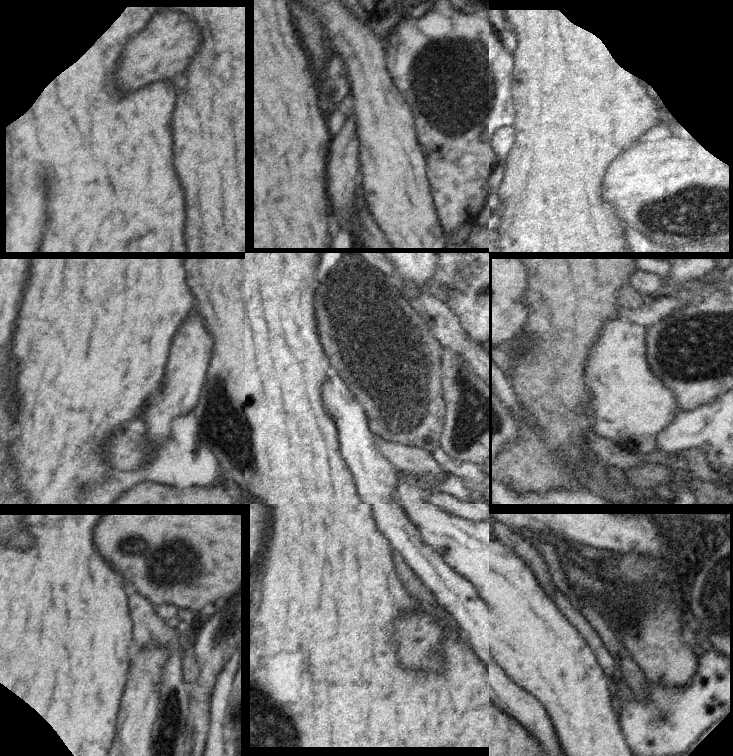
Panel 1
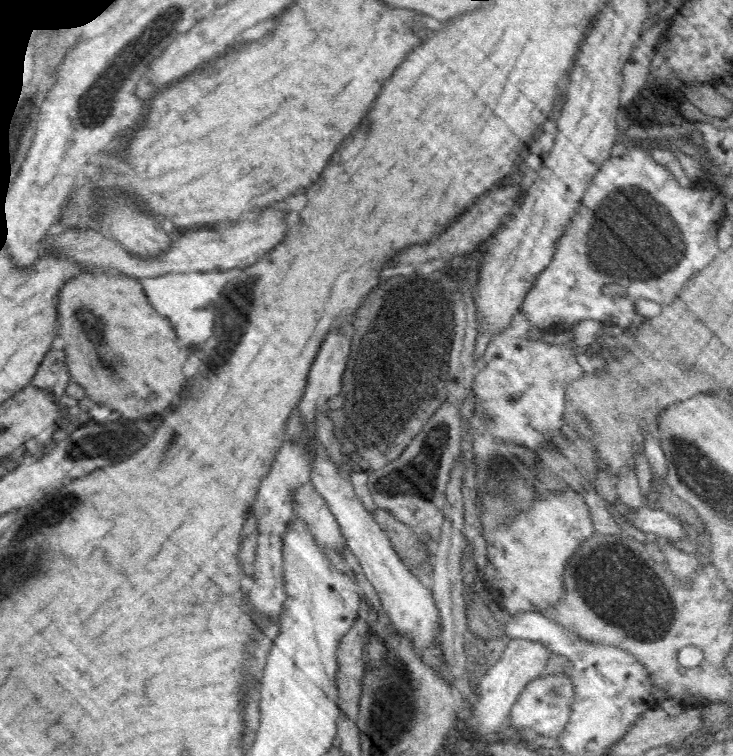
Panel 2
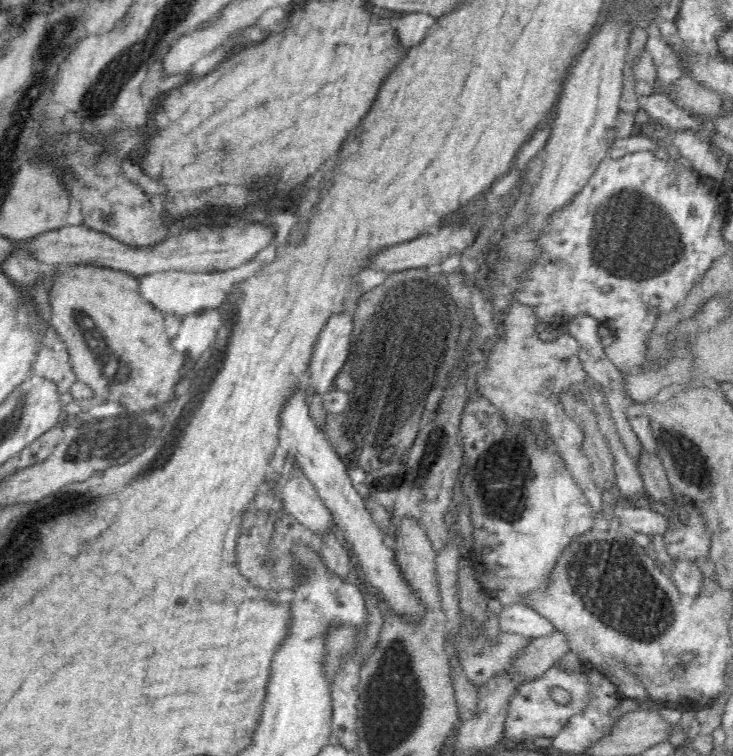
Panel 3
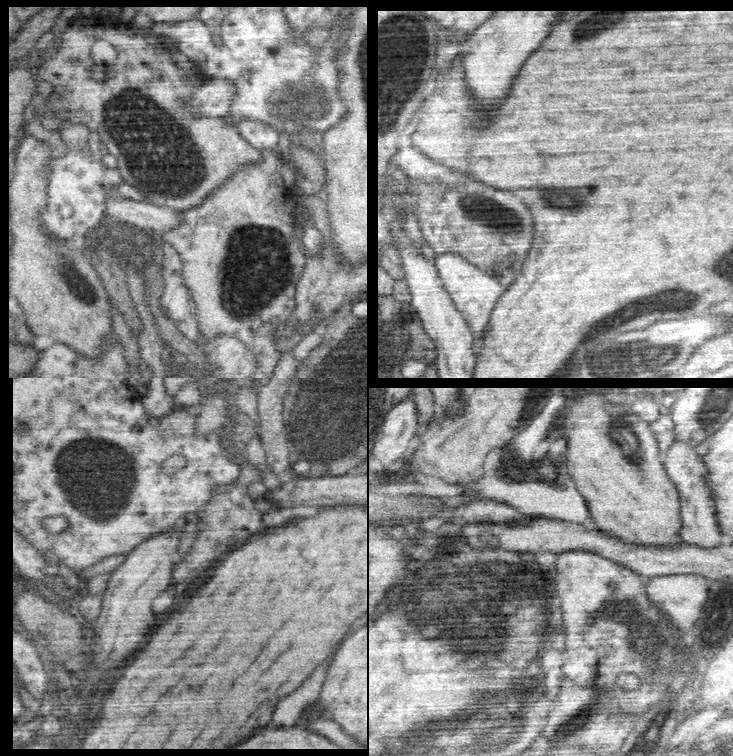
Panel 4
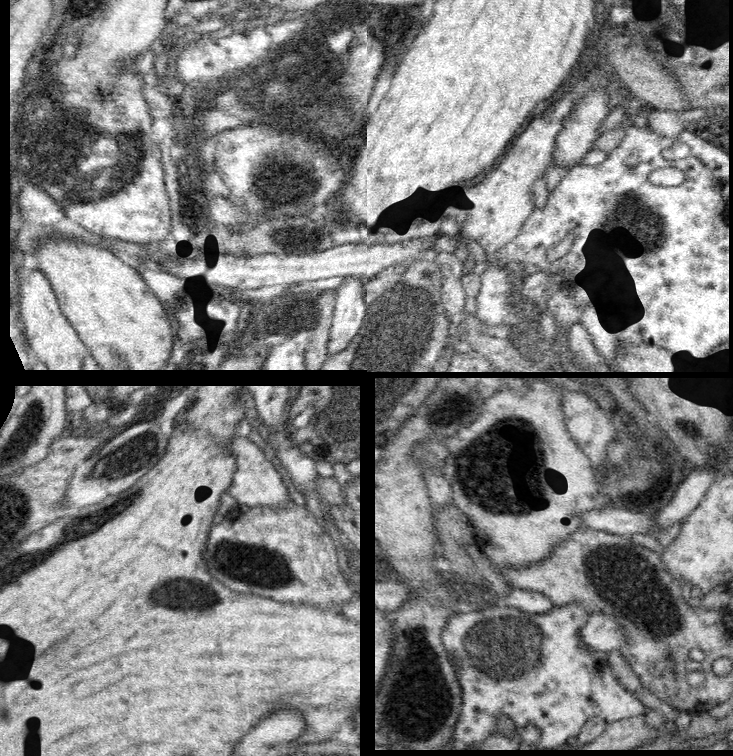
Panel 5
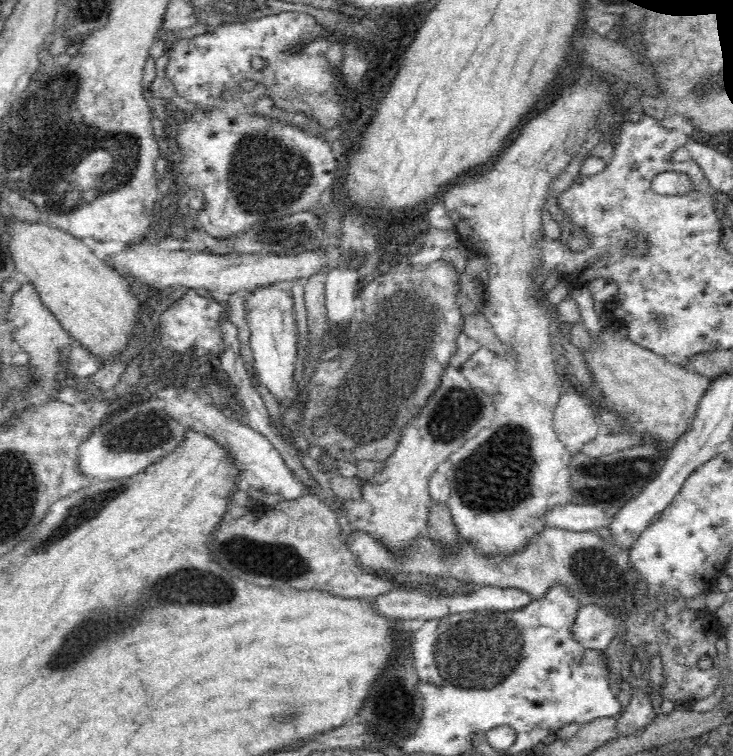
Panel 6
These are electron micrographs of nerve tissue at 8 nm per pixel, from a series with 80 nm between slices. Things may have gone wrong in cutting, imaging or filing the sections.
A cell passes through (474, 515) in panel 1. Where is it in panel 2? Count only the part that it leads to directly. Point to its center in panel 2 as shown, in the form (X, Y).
(308, 507)

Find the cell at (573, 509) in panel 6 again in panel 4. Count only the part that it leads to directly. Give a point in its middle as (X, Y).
(149, 216)

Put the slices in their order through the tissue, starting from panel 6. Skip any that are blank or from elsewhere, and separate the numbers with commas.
6, 5, 4, 3, 2, 1

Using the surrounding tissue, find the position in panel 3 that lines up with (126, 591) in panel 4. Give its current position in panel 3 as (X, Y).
(590, 128)

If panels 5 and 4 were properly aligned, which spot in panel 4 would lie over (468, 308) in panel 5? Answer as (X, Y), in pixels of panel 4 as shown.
(259, 423)

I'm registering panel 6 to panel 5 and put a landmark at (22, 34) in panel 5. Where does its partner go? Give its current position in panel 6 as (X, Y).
(22, 45)

